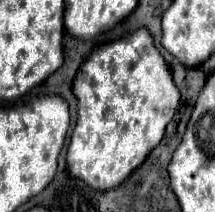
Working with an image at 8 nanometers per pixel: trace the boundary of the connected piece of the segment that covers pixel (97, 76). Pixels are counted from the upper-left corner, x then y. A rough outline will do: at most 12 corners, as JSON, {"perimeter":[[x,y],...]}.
{"perimeter":[[147,28],[81,64],[69,174],[115,188],[179,90]]}

